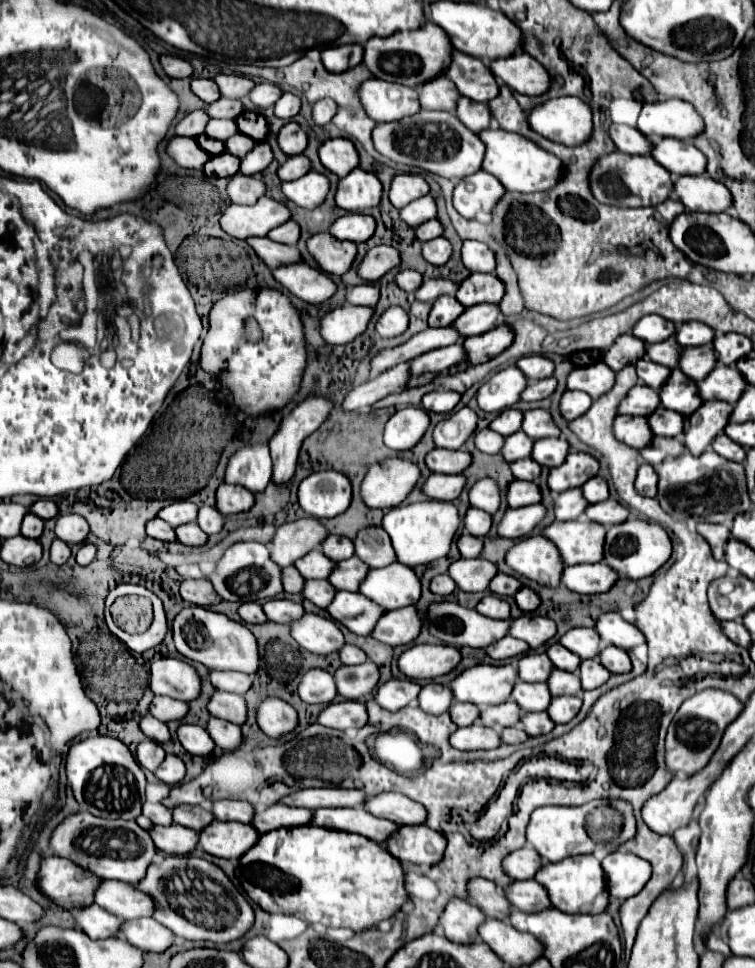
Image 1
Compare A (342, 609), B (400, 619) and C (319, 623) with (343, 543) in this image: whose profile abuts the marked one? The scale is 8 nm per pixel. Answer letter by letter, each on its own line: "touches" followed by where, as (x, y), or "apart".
A: apart
B: apart
C: apart

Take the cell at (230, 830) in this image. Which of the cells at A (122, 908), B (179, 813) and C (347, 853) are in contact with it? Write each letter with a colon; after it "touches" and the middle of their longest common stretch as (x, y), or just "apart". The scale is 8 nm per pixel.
A: apart
B: touches (207, 825)
C: touches (250, 848)

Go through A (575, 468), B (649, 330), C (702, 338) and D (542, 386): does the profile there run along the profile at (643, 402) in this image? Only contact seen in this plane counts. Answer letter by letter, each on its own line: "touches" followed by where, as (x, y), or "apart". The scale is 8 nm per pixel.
A: apart
B: apart
C: apart
D: apart

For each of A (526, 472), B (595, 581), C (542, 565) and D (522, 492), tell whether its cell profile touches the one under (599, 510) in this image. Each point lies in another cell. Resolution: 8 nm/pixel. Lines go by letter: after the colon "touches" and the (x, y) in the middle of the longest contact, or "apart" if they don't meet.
A: apart
B: apart
C: apart
D: apart

